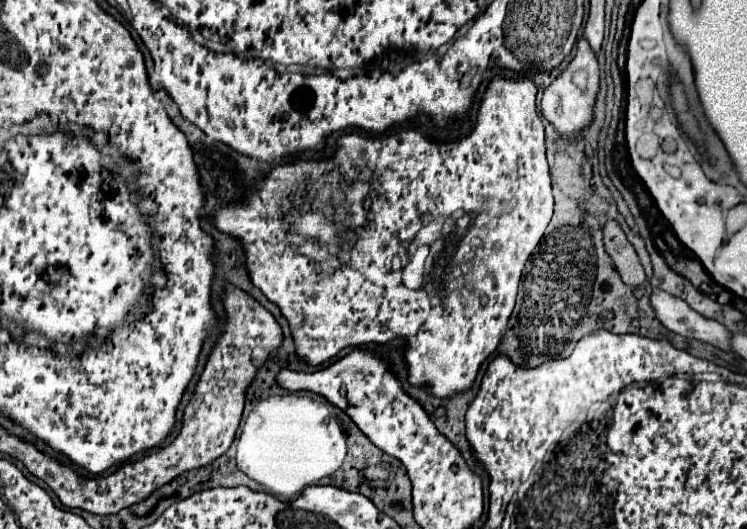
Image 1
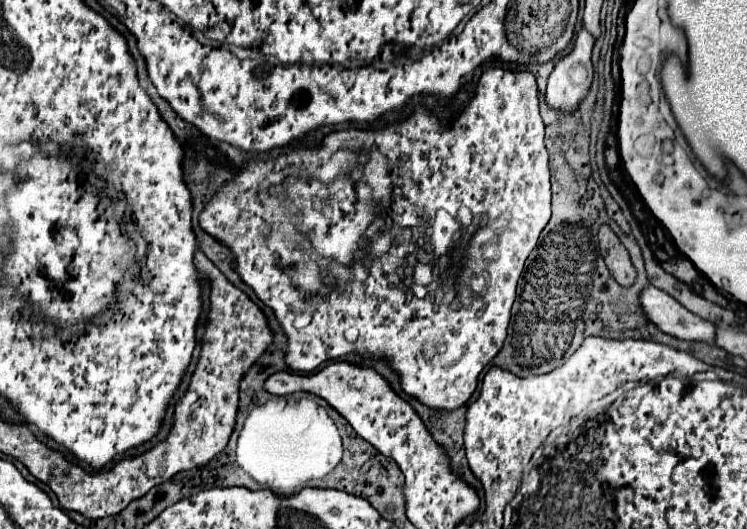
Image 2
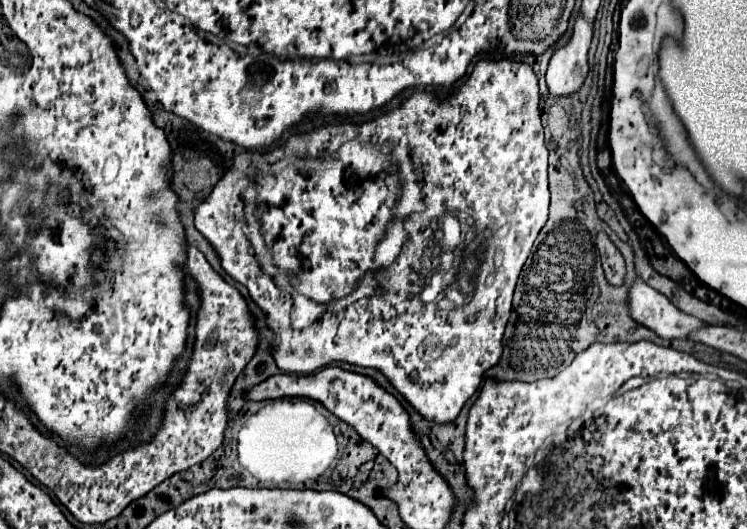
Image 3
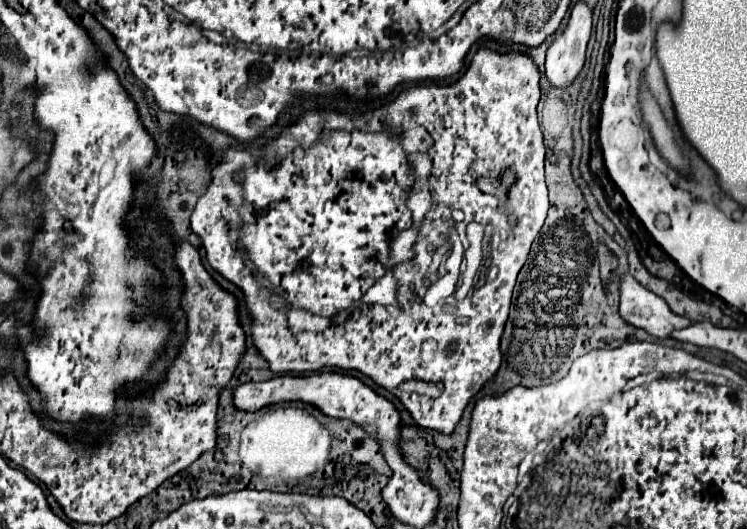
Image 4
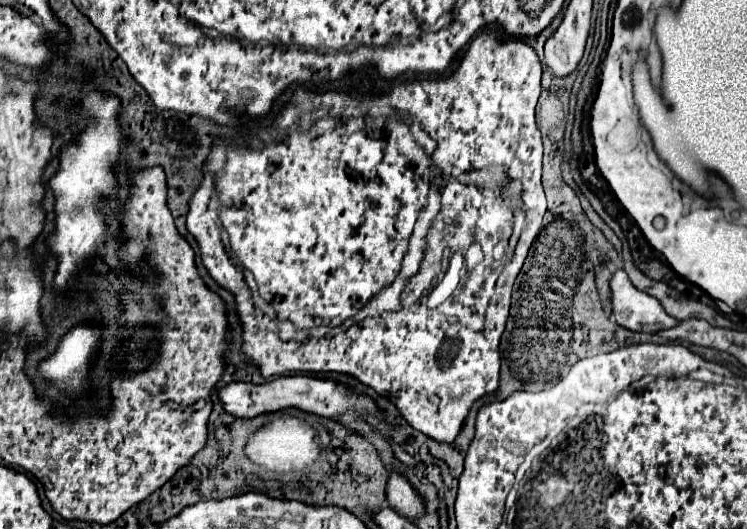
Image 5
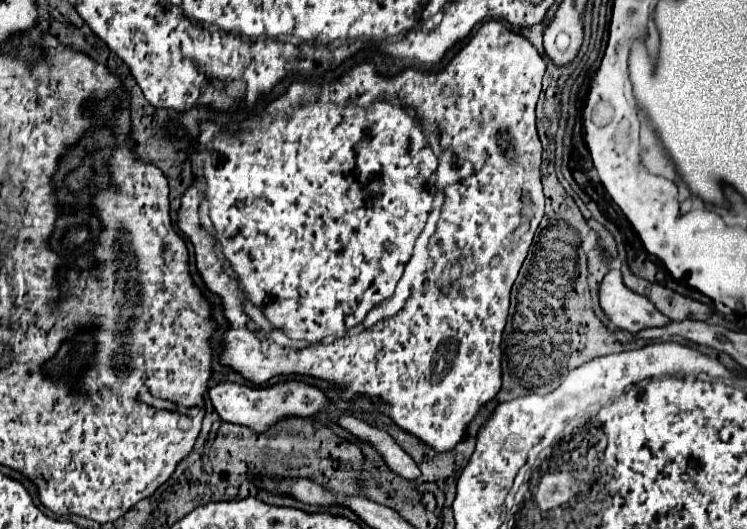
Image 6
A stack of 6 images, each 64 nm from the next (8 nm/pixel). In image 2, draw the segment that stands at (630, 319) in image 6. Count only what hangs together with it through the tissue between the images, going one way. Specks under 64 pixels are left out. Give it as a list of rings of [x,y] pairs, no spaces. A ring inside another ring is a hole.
[[[654,286],[644,288],[642,306],[648,320],[652,320],[662,332],[670,336],[682,340],[702,340],[708,344],[716,342],[716,324],[692,314],[670,294]]]

